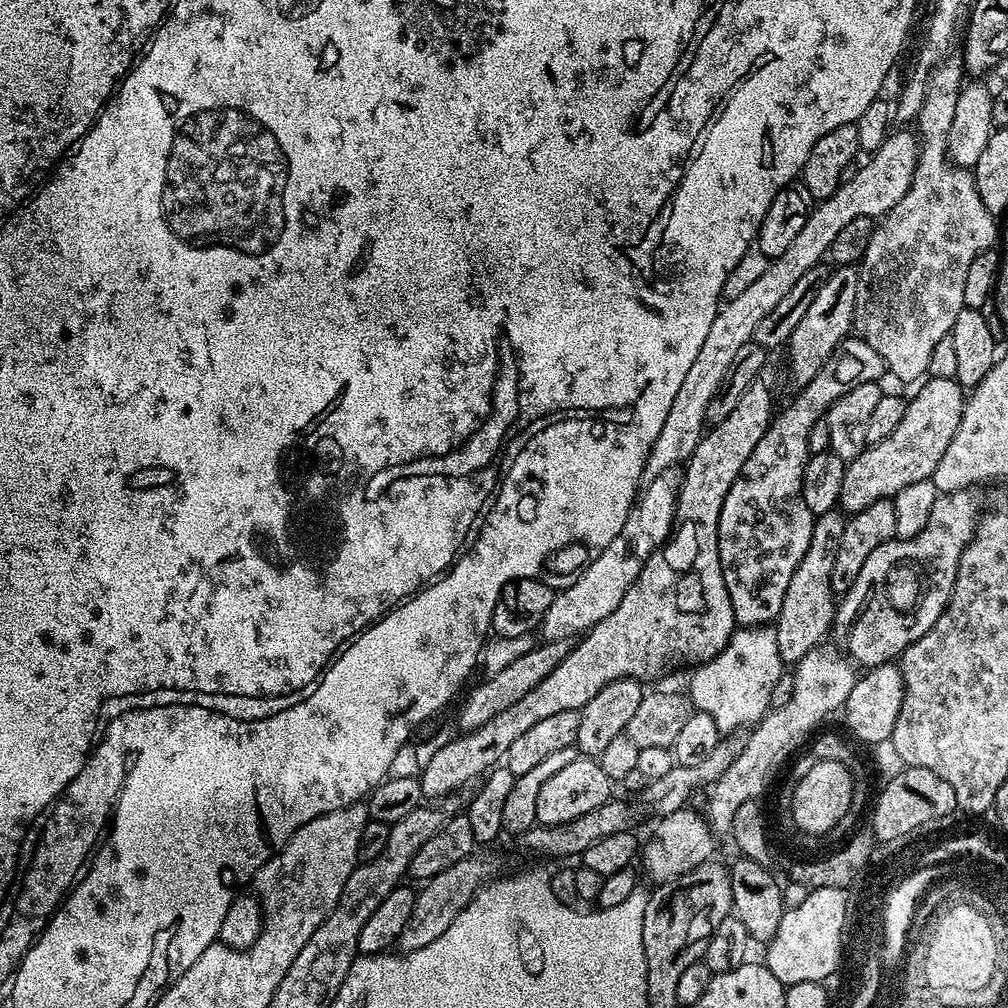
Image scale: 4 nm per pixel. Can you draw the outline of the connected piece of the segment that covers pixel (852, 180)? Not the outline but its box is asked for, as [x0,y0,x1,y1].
[645,131,920,481]

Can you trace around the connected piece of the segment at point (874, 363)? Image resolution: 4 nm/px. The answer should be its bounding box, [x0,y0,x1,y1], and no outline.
[718,335,886,628]

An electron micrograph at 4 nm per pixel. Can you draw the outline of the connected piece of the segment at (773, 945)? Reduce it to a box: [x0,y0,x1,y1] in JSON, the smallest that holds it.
[767,887,848,986]

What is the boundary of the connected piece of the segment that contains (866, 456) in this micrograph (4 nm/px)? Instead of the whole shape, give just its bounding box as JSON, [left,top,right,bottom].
[839,378,966,513]

